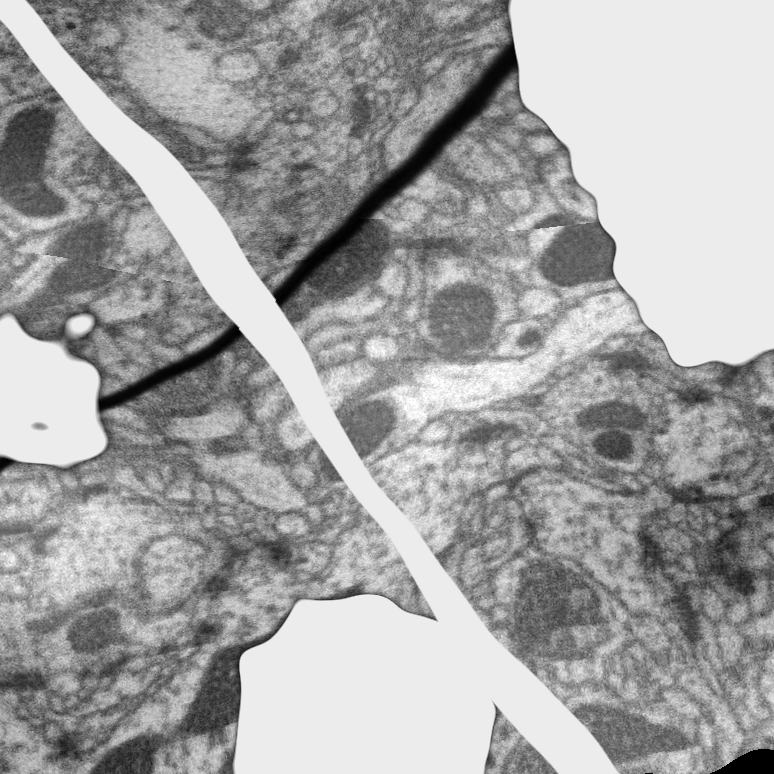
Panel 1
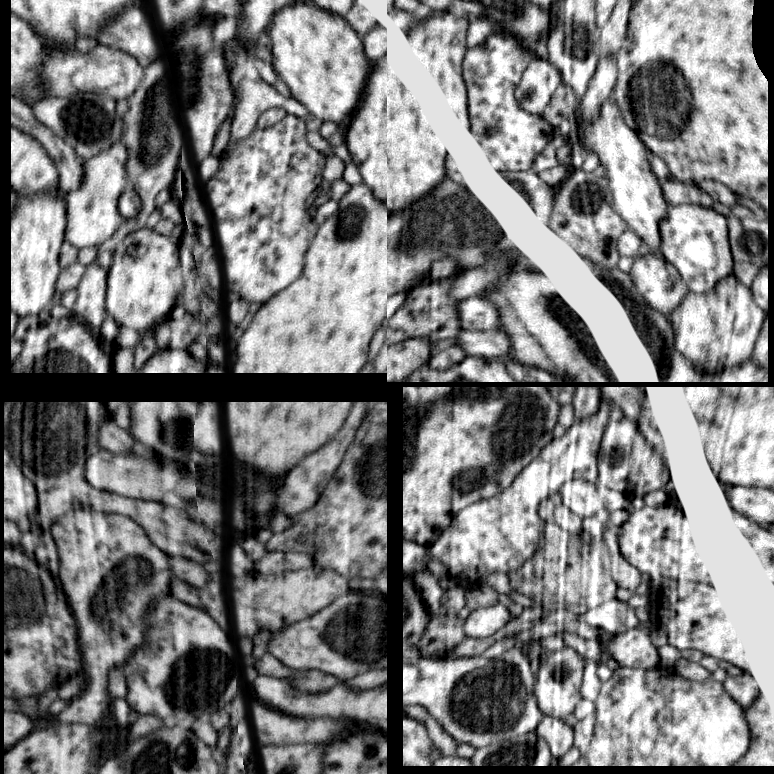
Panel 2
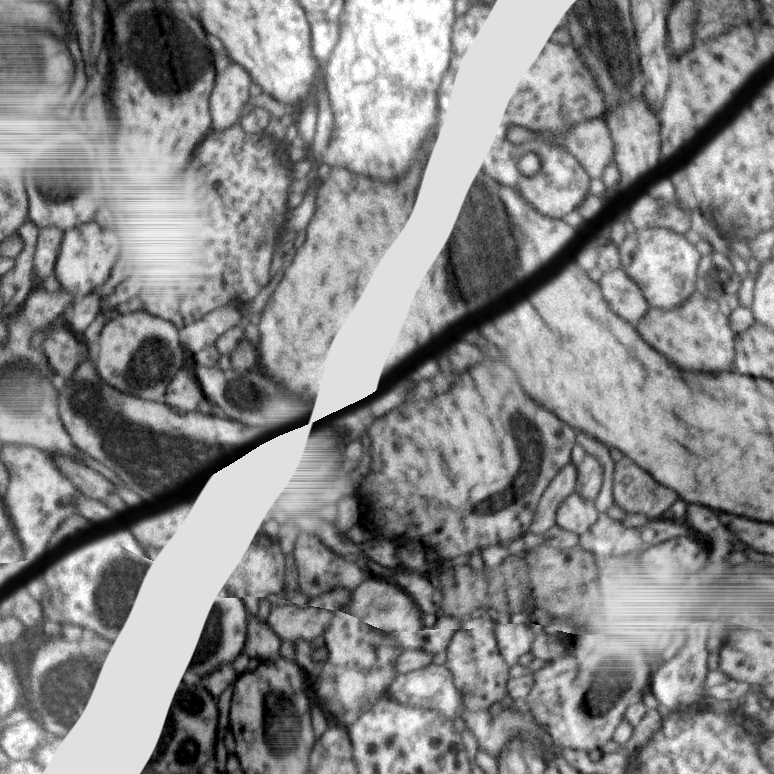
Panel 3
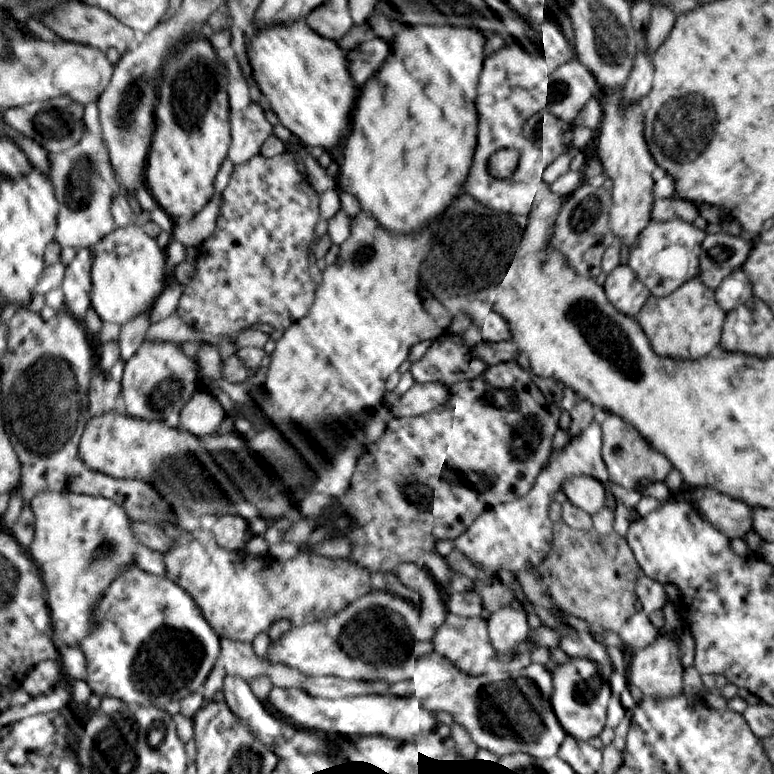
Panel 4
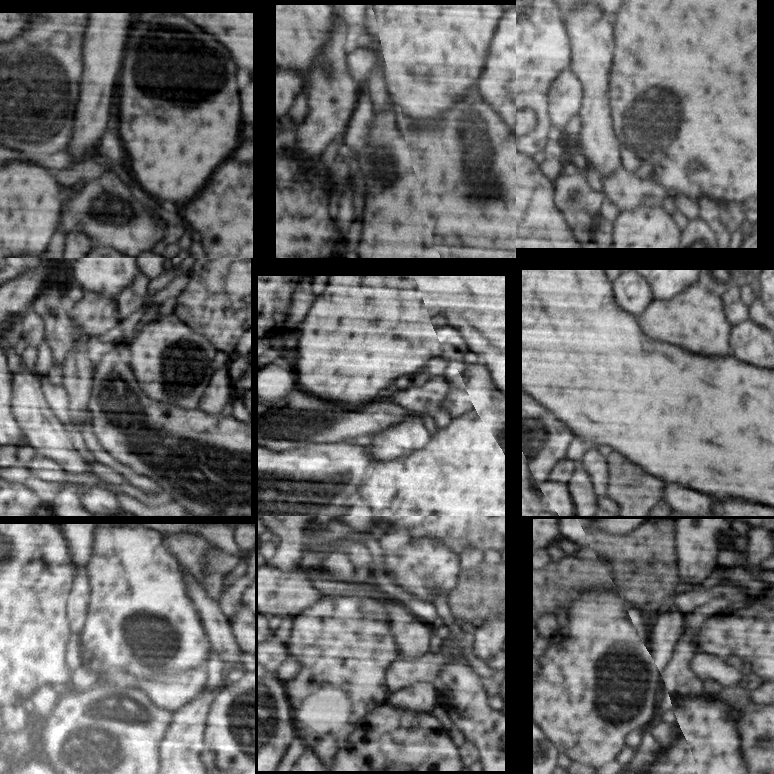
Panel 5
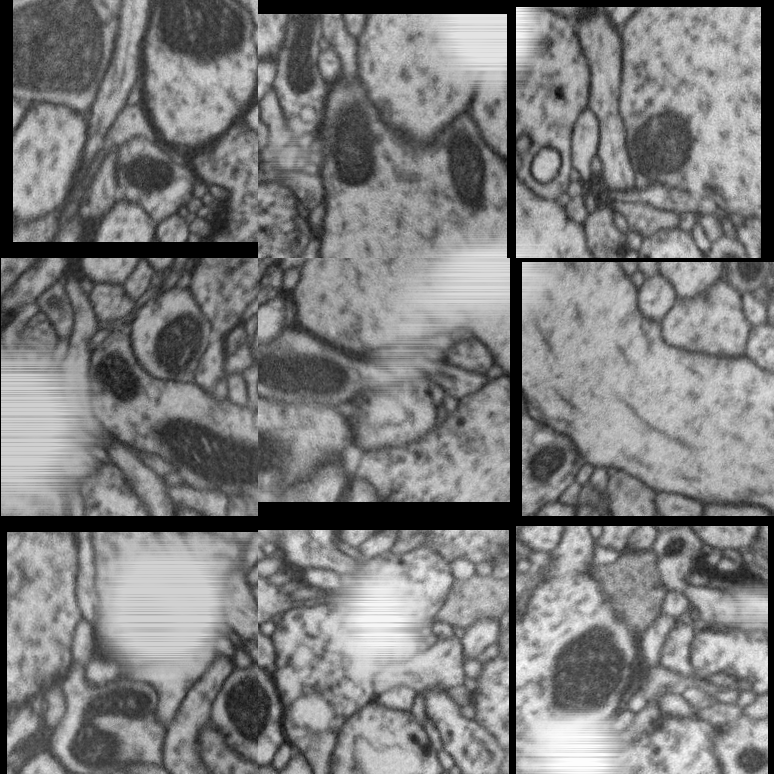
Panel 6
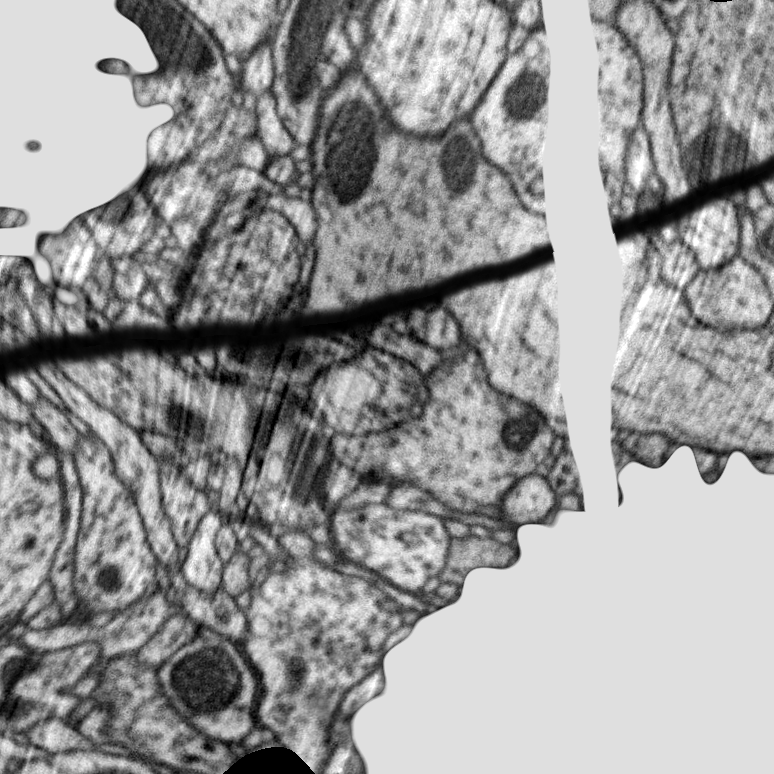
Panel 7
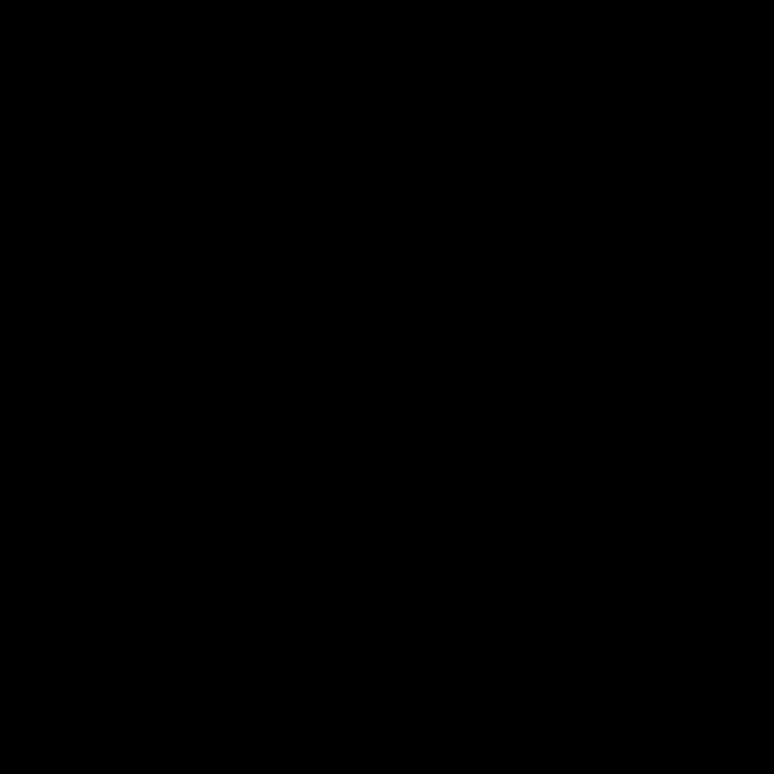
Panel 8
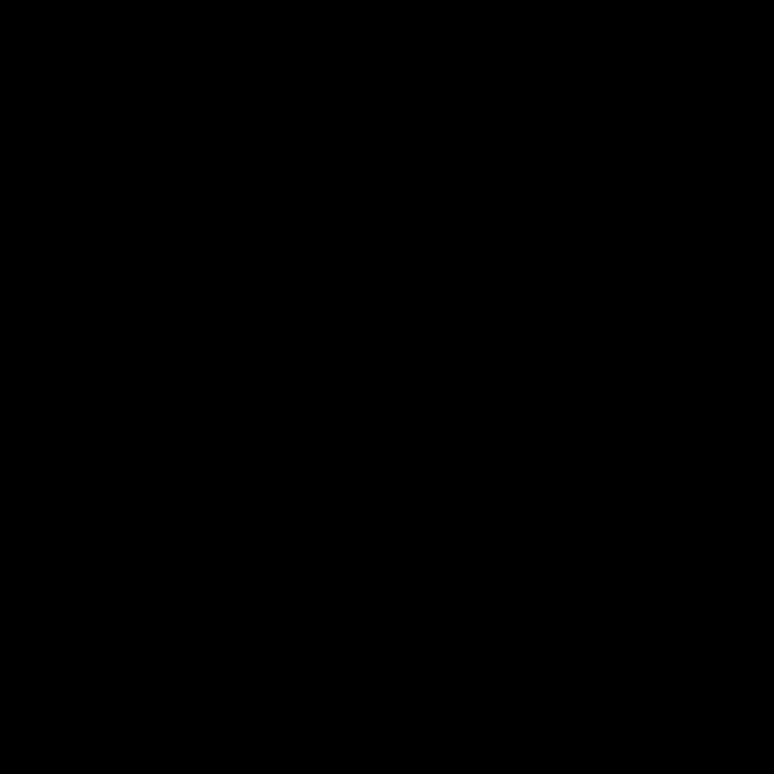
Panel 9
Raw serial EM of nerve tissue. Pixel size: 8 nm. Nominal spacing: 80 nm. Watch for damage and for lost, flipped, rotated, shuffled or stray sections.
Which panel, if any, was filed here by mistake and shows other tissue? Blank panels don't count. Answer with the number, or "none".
1

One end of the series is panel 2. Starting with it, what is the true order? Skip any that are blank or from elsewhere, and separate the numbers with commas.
2, 4, 3, 5, 6, 7

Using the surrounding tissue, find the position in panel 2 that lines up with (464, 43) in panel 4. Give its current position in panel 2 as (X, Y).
(454, 24)

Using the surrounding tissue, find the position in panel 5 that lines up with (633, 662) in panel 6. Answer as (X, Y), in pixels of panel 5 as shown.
(650, 638)

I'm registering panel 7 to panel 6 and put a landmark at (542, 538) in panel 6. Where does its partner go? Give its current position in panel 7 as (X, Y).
(537, 508)

